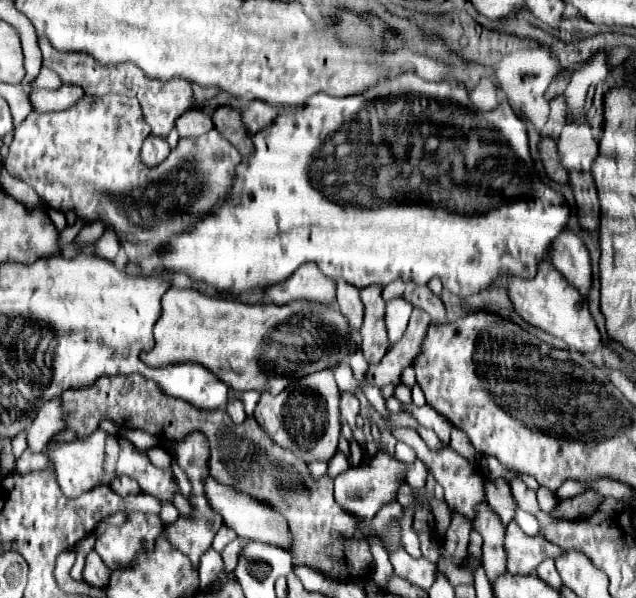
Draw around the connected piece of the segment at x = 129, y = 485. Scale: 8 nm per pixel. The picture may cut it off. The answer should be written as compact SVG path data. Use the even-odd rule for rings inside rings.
M119 476L117 480L113 480L109 484L119 496L129 496L129 494L139 494L141 490L137 488L137 482L135 480L129 480L127 476Z

